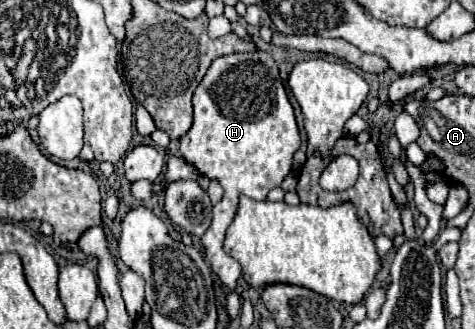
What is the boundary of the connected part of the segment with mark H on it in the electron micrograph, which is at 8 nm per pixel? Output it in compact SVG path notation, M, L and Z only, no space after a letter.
M262 50L234 52L228 56L218 56L210 64L210 68L204 74L202 82L198 84L198 88L194 90L192 104L194 104L194 124L188 130L188 134L184 138L180 138L180 152L182 152L184 160L188 164L192 164L200 174L208 176L210 180L218 180L220 186L224 188L224 196L214 206L214 212L212 212L212 226L200 238L200 242L204 246L204 254L206 254L212 270L218 274L218 278L222 280L222 284L228 290L234 290L236 280L242 274L242 268L232 256L228 256L224 252L222 244L224 244L224 234L236 216L238 198L240 198L240 194L246 194L256 200L266 200L268 192L282 184L282 180L292 170L292 158L294 158L296 150L302 146L300 130L296 124L294 108L292 108L290 98L280 80L278 66L276 66L274 58Z

